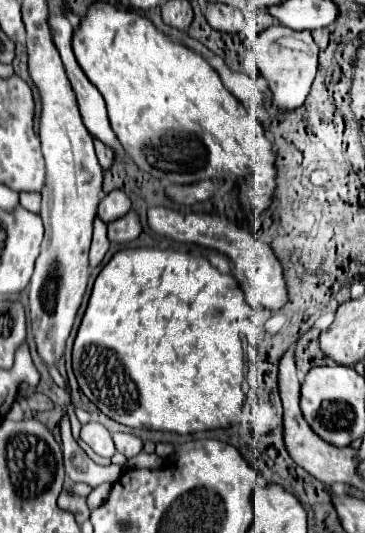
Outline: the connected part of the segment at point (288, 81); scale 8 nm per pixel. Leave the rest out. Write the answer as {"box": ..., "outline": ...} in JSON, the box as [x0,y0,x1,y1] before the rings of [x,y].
{"box":[252,25,318,109],"outline":[[[270,25],[264,29],[256,43],[252,45],[252,55],[262,77],[268,81],[272,91],[272,101],[280,109],[296,109],[304,103],[310,85],[318,71],[318,45],[310,31],[294,31],[286,25]]]}

